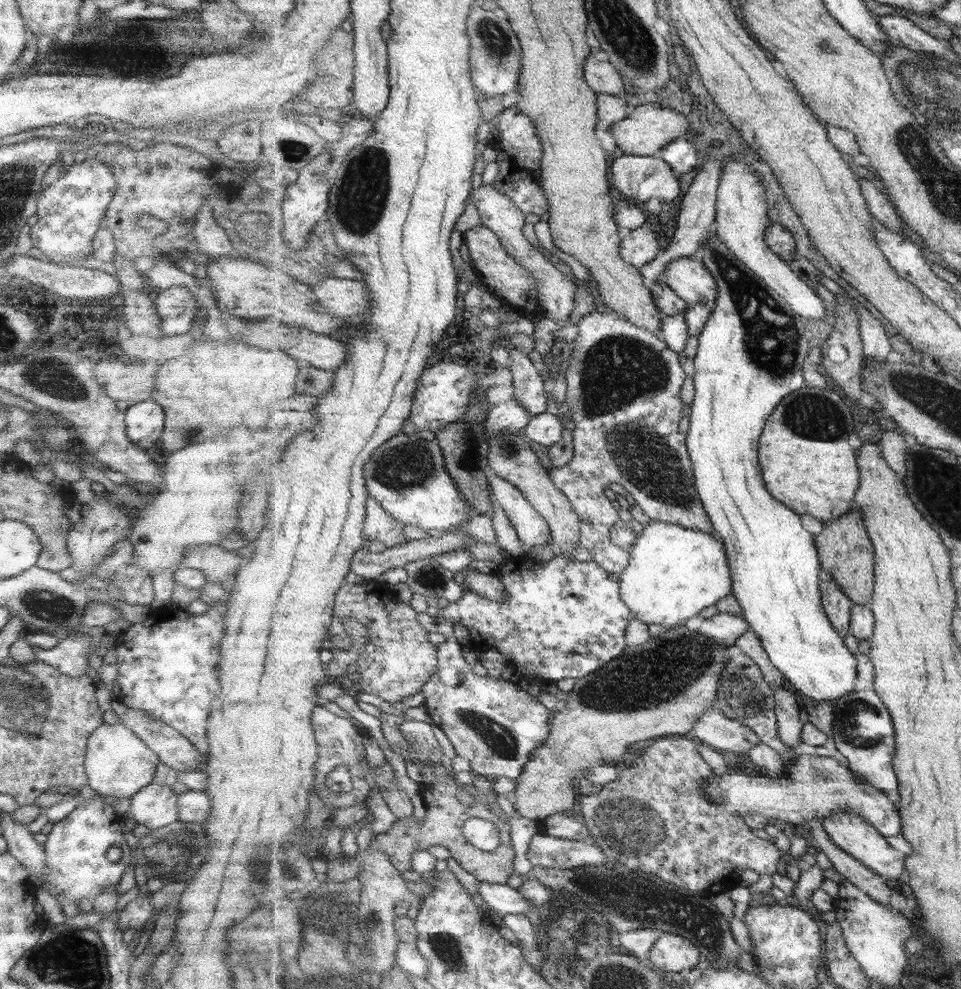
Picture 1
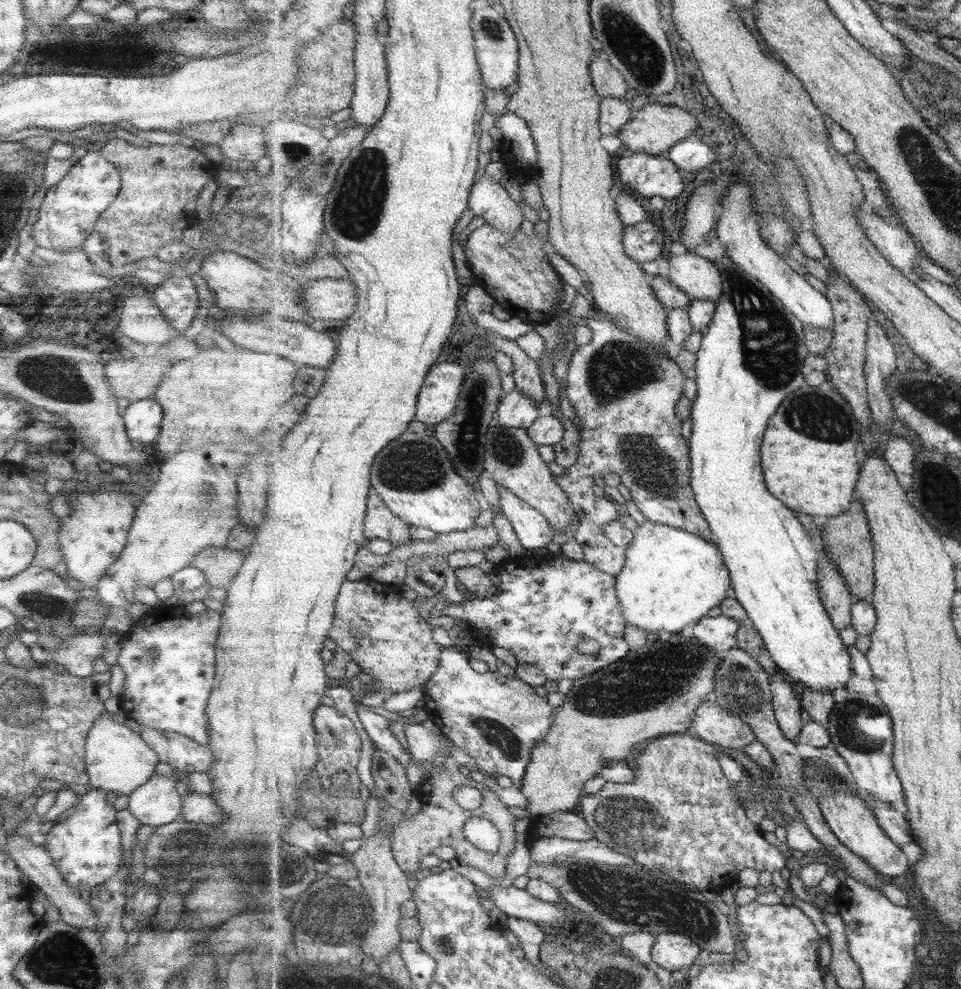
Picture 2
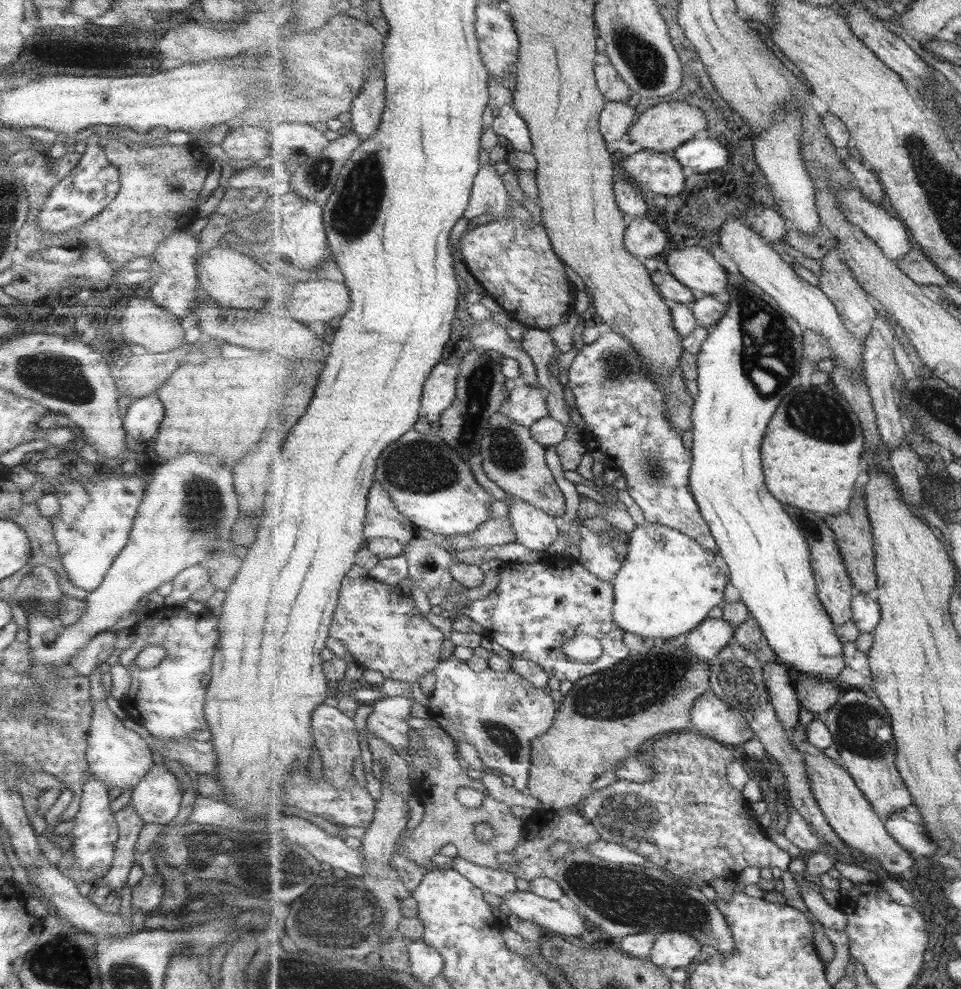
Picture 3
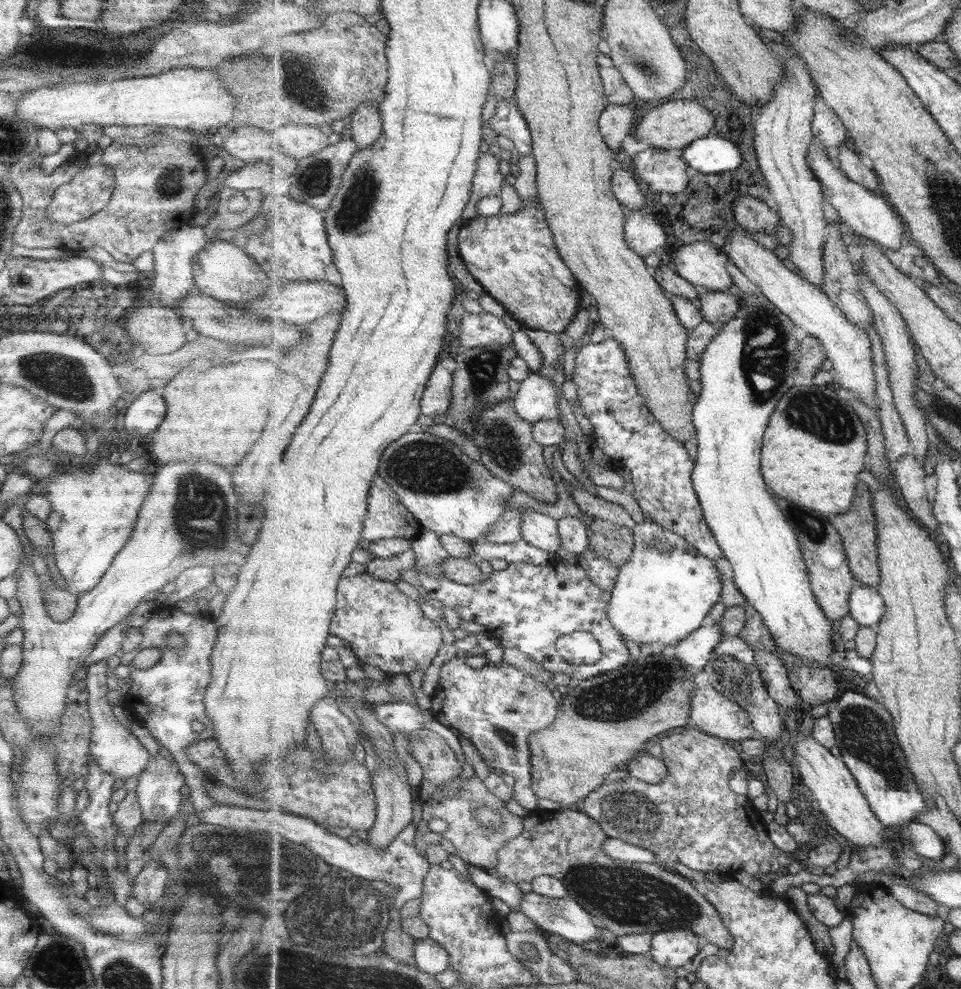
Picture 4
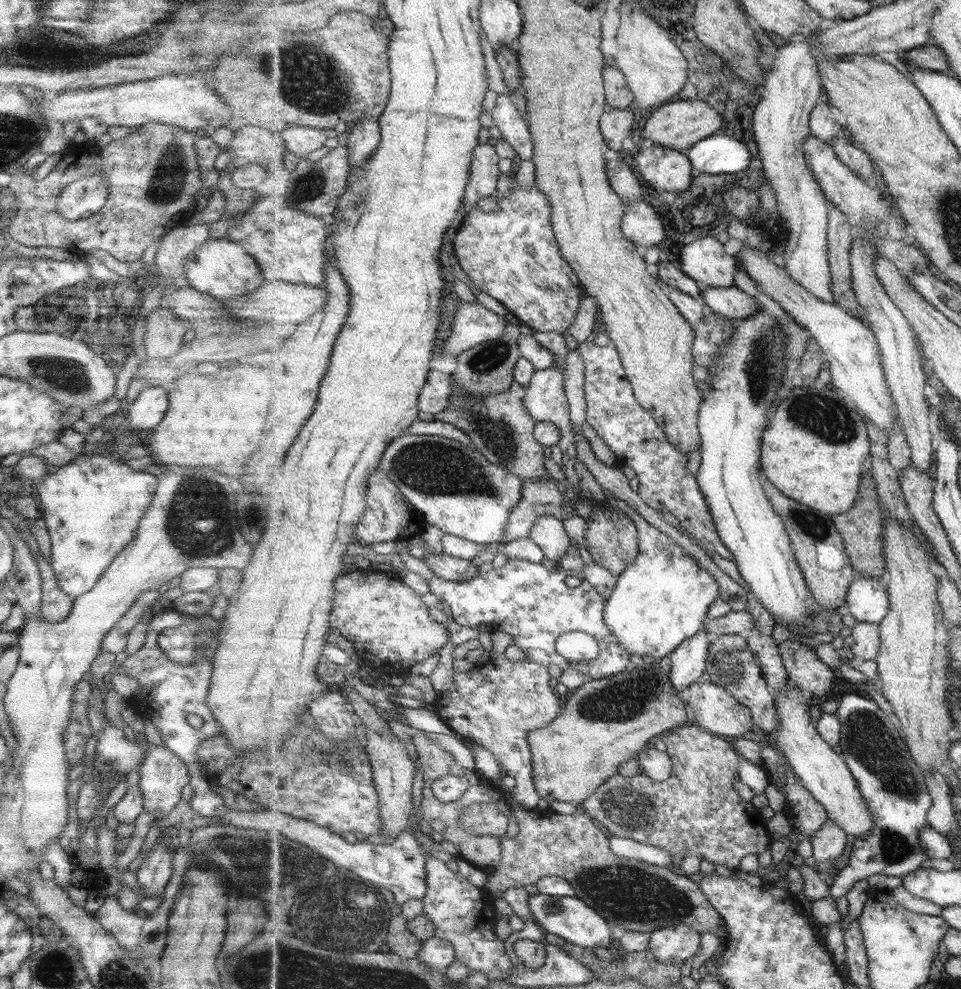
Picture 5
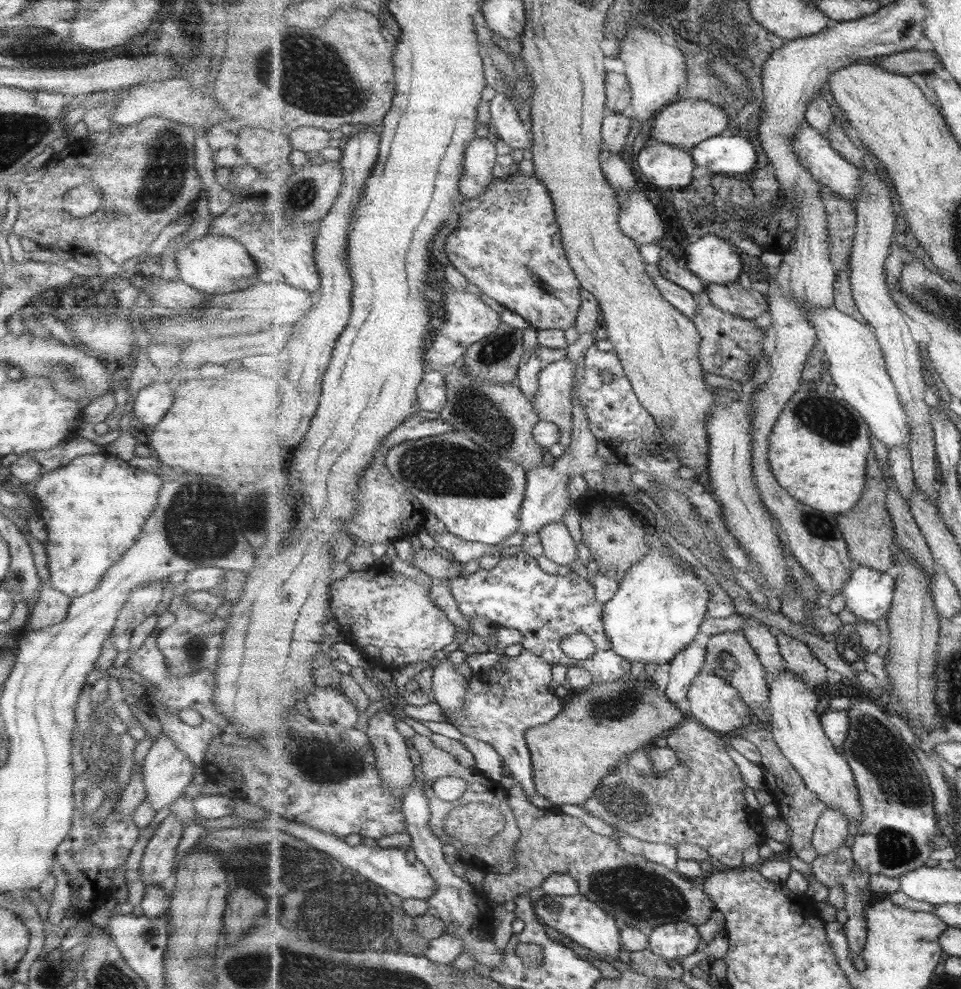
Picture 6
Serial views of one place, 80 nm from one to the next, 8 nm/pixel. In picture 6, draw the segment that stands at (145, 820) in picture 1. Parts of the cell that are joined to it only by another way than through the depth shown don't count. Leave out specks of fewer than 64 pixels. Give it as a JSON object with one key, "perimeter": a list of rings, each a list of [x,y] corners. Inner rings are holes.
{"perimeter":[[[161,732],[151,743],[143,765],[140,769],[141,780],[144,788],[144,799],[149,802],[149,806],[157,812],[170,804],[182,795],[182,790],[192,782],[194,773],[193,765],[183,756],[183,753]]]}

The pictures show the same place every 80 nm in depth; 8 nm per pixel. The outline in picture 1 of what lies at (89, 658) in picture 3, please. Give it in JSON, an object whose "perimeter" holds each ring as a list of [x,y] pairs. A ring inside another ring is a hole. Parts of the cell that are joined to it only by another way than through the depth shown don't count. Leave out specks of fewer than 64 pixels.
{"perimeter":[[[82,638],[76,640],[61,640],[51,648],[42,650],[33,646],[35,665],[47,666],[59,672],[59,675],[76,678],[85,675],[88,670],[88,657],[90,652],[88,641]]]}

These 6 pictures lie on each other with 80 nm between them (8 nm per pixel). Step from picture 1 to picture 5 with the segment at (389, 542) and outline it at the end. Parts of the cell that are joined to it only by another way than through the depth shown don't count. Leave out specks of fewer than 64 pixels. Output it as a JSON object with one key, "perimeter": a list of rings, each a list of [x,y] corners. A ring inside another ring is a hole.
{"perimeter":[[[379,468],[370,476],[366,493],[368,510],[356,526],[357,539],[364,540],[368,544],[375,544],[375,542],[408,540],[412,536],[422,535],[425,532],[426,524],[423,523],[423,514],[407,502],[398,485],[388,478],[383,469]]]}

